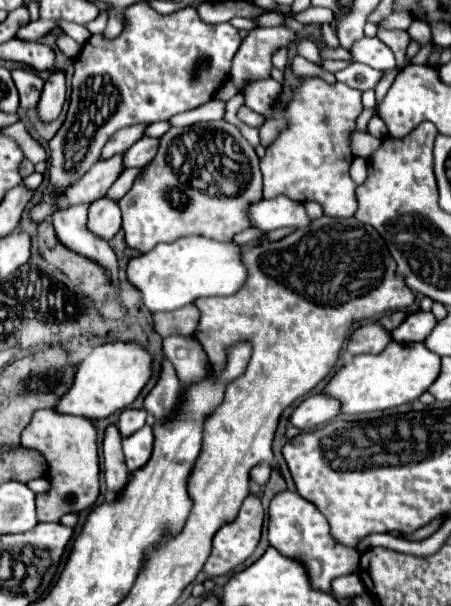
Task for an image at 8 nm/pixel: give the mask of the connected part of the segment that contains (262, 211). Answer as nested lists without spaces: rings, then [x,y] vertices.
[[[277,196],[273,200],[261,200],[249,208],[249,218],[259,230],[277,230],[283,226],[305,228],[309,216],[301,202],[293,202],[287,196]]]

